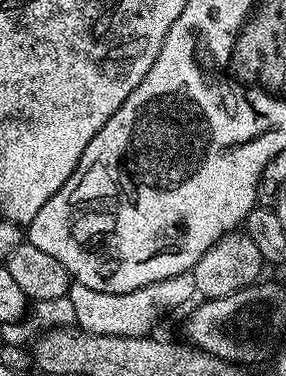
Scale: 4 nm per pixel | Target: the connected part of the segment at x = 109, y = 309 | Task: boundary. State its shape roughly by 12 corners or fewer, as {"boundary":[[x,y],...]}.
{"boundary":[[192,271],[110,294],[73,281],[86,333],[136,337],[197,297]]}

